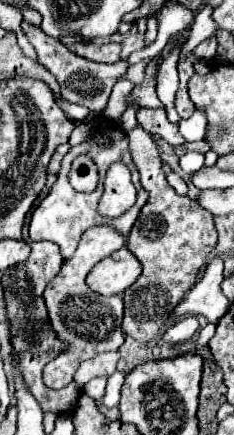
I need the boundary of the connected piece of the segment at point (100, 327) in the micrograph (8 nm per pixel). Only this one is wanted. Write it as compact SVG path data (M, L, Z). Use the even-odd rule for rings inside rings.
M111 225L91 227L81 237L75 255L61 265L61 271L45 289L45 303L49 307L51 327L53 327L53 331L57 331L57 337L61 337L69 343L69 349L65 353L57 355L57 359L53 359L45 367L43 379L45 379L47 387L61 389L61 387L69 385L73 381L73 375L81 361L95 357L99 353L105 353L105 351L117 351L123 345L125 335L121 329L121 321L123 321L121 295L101 297L101 295L93 293L85 283L85 277L95 267L95 263L109 257L111 253L119 251L121 247L125 247L125 237L119 231L115 231Z

